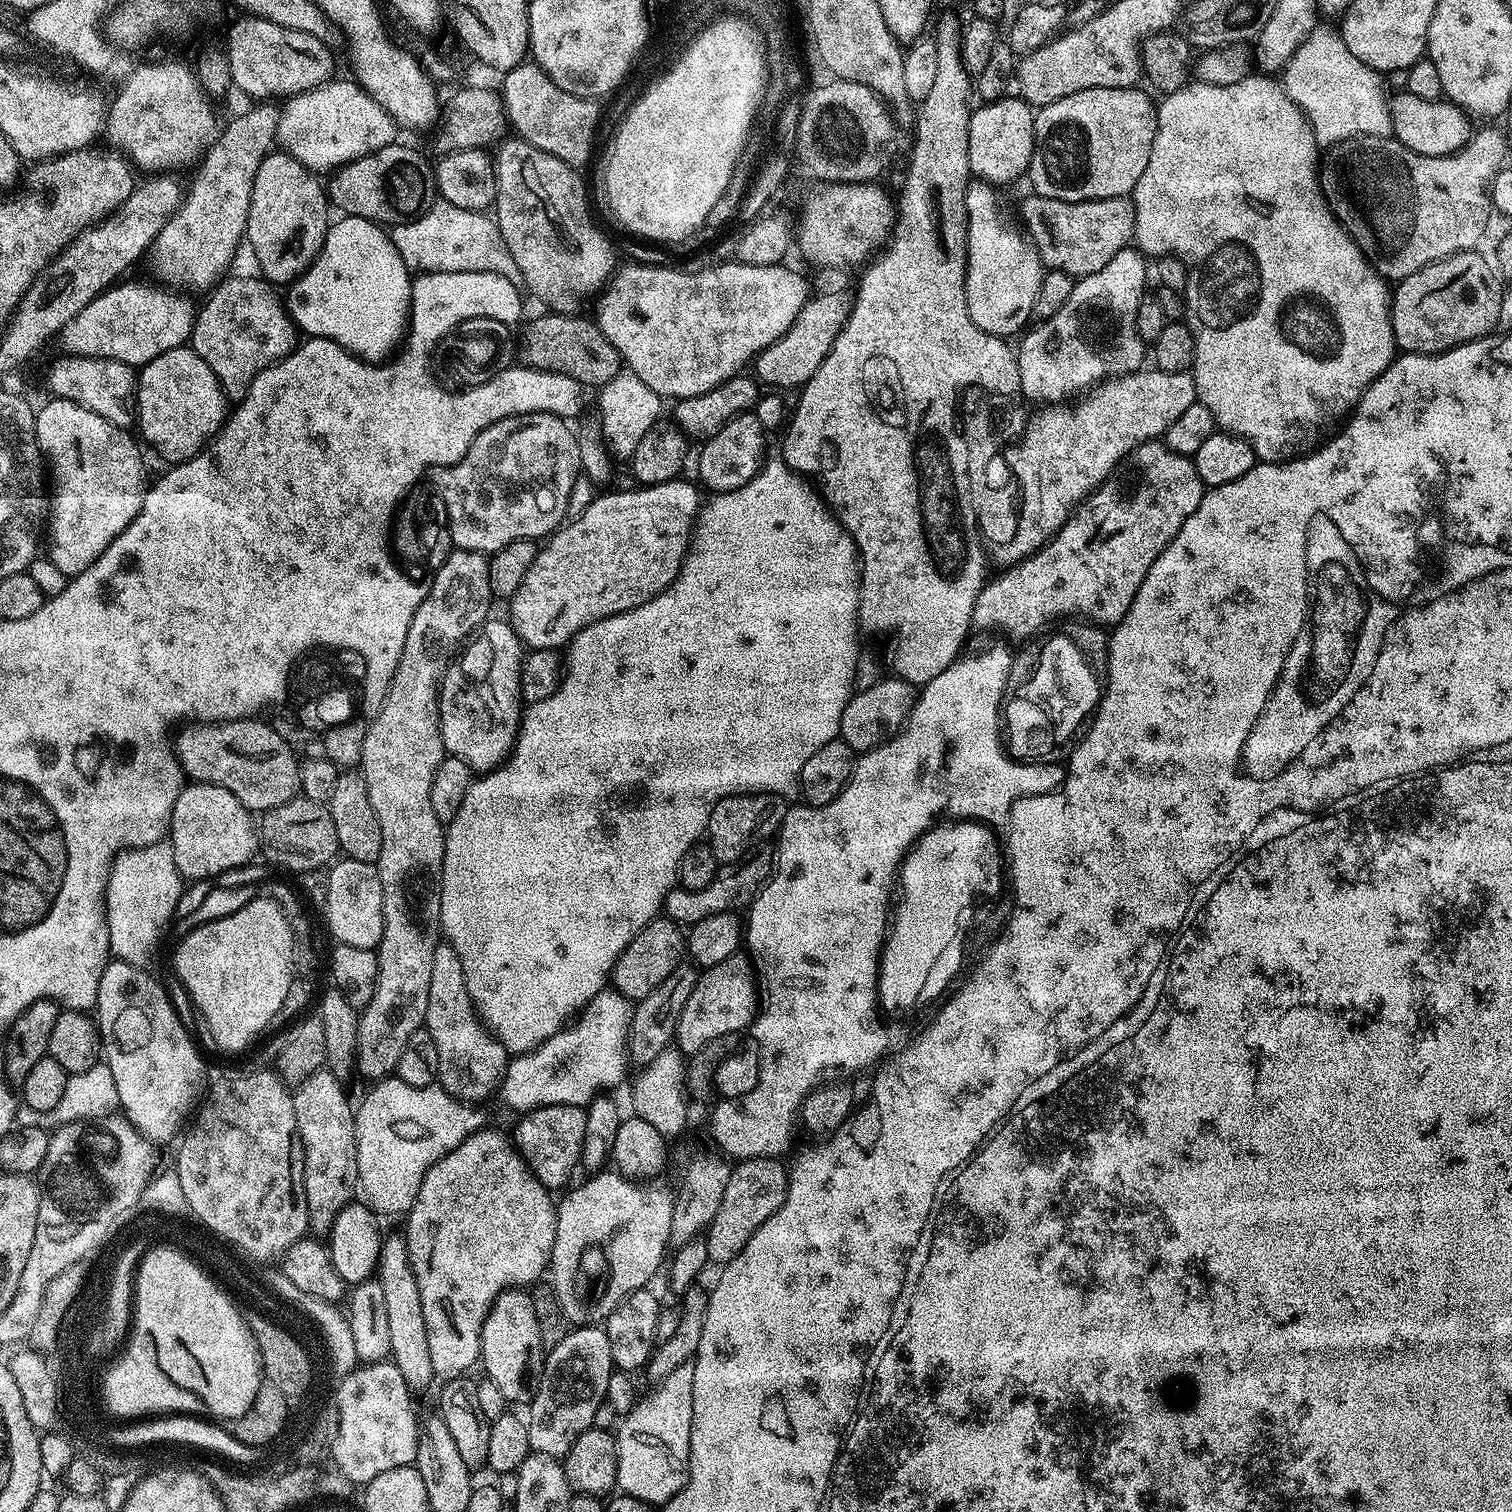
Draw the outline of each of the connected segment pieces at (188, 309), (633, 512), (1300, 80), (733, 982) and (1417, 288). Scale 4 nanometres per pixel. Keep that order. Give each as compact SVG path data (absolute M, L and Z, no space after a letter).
M117 283L108 288L98 298L94 298L58 334L61 353L68 356L89 356L90 358L106 358L117 360L123 364L143 366L149 364L158 354L166 354L171 348L183 348L192 339L192 321L194 319L194 304L187 300L189 297L184 294L177 294L164 286L151 288L148 284L124 284Z
M677 478L664 484L637 487L637 492L597 495L584 513L571 517L547 537L545 544L548 545L539 549L521 584L510 597L510 623L521 641L532 650L563 649L583 628L596 620L642 606L642 602L669 588L680 572L692 539L694 521L702 507L702 496L696 493L697 485L693 484Z
M1316 27L1300 43L1298 50L1294 50L1290 62L1282 70L1284 93L1304 111L1304 117L1308 119L1308 125L1316 136L1317 145L1320 146L1337 146L1359 136L1392 136L1392 118L1388 109L1390 96L1389 93L1384 93L1384 80L1385 77L1381 73L1366 66L1366 62L1358 62L1358 58L1350 54L1346 42L1335 27Z
M744 954L726 958L718 962L718 966L710 966L700 972L690 999L686 1006L682 1006L682 1018L678 1018L674 1037L675 1045L681 1053L691 1054L714 1038L740 1034L755 1020L757 1011L758 976L753 961Z
M1476 250L1455 252L1395 285L1392 329L1401 353L1439 356L1441 352L1449 352L1460 344L1481 340L1497 331L1496 323L1504 312L1502 280L1497 269L1491 263L1488 265L1478 253Z

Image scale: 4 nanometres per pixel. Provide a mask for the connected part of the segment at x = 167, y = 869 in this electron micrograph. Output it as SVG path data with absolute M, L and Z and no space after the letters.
M171 843L130 848L117 855L112 861L106 893L110 952L115 959L137 966L147 965L152 951L159 946L164 936L164 927L167 929L177 915L176 907L184 892L183 883L185 881L174 862Z

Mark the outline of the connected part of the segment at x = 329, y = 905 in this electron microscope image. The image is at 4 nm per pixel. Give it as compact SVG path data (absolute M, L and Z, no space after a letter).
M340 858L327 869L328 889L322 901L328 915L328 928L336 935L336 944L358 946L359 948L379 948L384 915L382 914L382 882L375 864Z

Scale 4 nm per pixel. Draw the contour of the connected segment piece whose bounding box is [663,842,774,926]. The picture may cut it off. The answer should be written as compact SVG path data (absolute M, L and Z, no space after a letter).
M771 843L757 844L735 864L720 864L716 876L702 890L688 892L679 886L669 892L664 900L663 911L667 919L675 920L681 926L691 926L702 922L702 918L710 918L710 914L719 912L736 912L745 906L751 905L761 888L772 879L774 871L774 848Z

